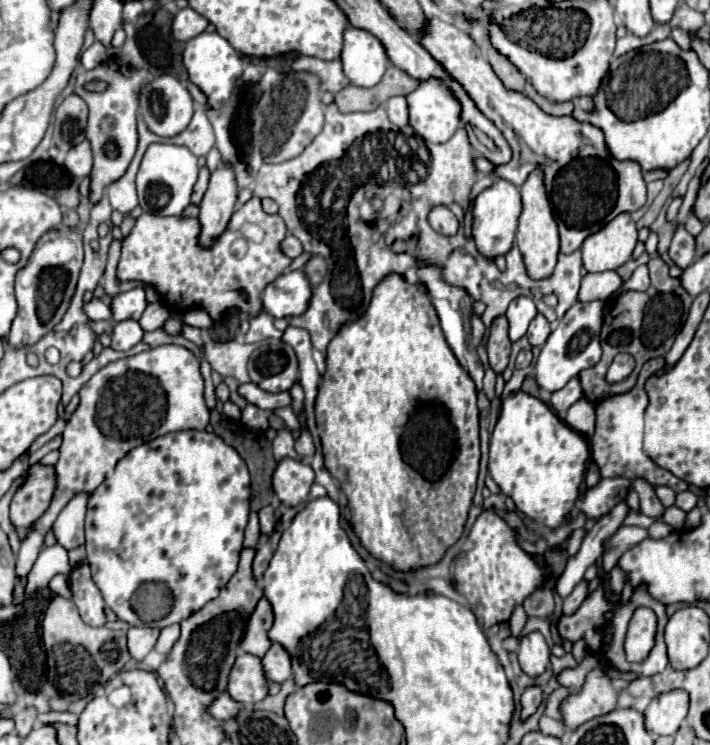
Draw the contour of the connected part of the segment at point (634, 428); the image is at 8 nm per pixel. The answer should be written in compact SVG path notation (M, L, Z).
M654 358L648 360L638 376L636 386L620 396L608 398L600 404L596 404L596 432L590 440L590 454L592 460L598 464L600 474L604 478L614 478L614 476L624 476L628 480L634 480L638 476L646 478L652 486L670 486L672 490L678 490L680 478L676 478L672 472L656 466L656 462L652 462L652 458L648 458L644 454L642 448L642 438L644 438L644 410L648 406L648 396L644 390L644 382L660 372L664 368L664 358Z

